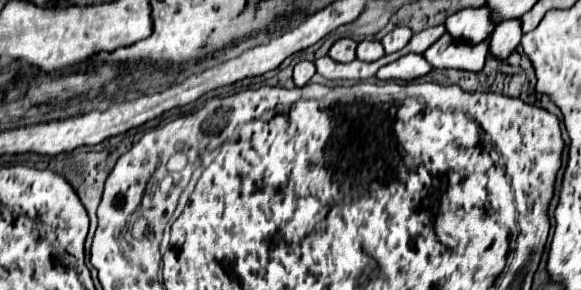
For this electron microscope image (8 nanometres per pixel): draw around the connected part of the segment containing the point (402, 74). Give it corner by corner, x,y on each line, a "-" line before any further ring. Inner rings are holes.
405,55
377,71
377,79
381,81
413,81
427,75
433,67
425,61
423,55

